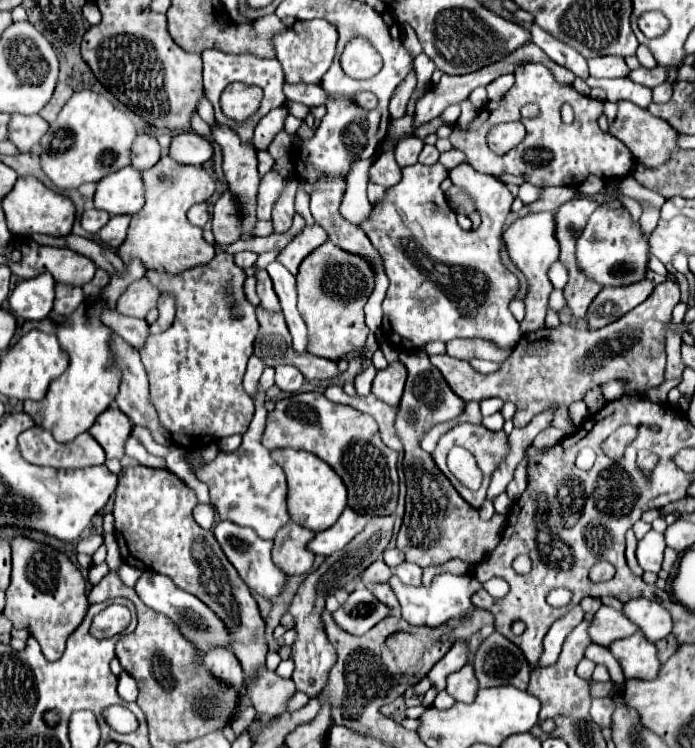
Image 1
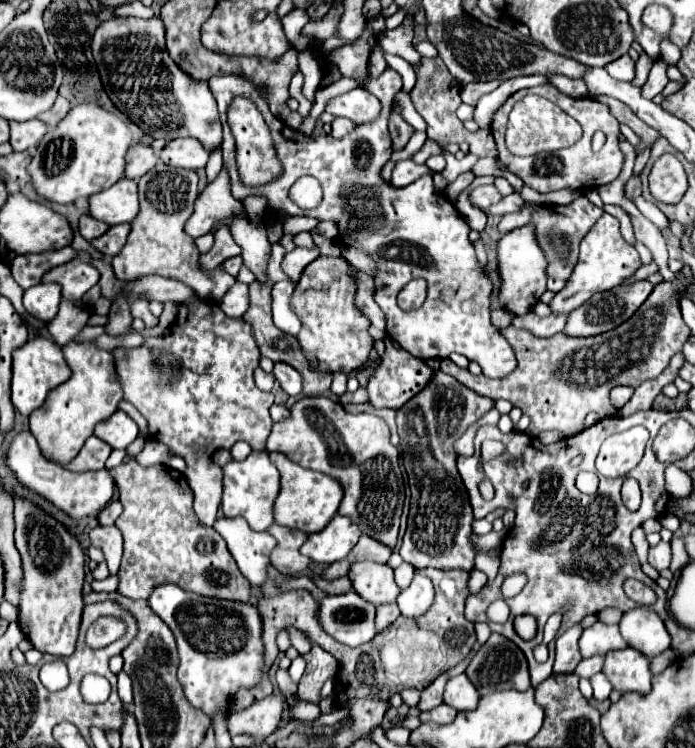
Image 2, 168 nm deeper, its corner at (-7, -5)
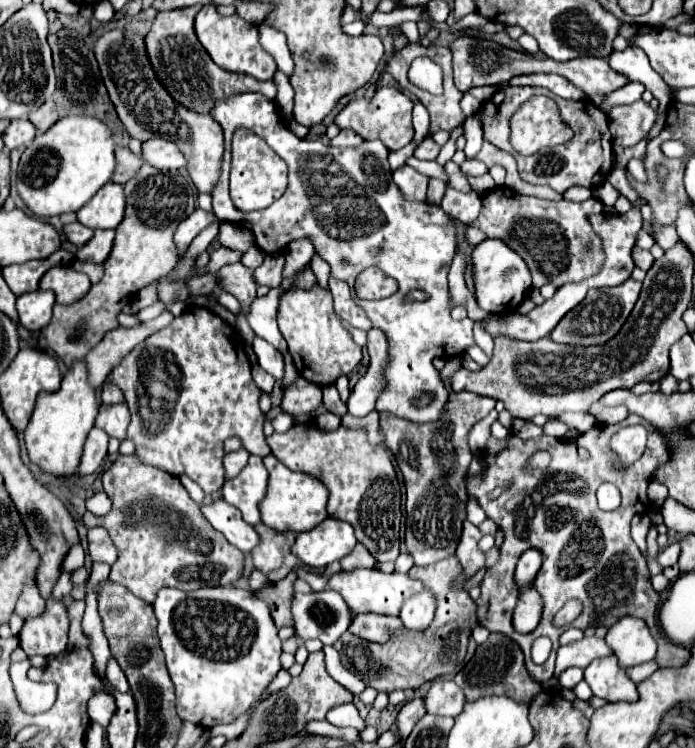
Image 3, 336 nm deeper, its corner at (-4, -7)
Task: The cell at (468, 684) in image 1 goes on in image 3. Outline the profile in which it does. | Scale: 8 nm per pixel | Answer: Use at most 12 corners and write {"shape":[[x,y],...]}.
{"shape":[[436,679],[424,699],[432,715],[456,717],[466,705],[454,681]]}

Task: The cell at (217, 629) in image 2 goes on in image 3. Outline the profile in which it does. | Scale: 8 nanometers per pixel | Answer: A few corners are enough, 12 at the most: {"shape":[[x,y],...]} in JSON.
{"shape":[[160,589],[176,711],[232,723],[280,667],[264,601]]}

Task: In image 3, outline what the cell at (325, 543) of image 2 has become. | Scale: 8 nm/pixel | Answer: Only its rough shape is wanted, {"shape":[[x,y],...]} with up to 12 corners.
{"shape":[[338,519],[298,533],[292,553],[308,567],[326,567],[356,547]]}

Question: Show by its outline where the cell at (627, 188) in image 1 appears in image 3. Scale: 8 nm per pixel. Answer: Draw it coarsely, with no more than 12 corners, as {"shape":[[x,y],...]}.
{"shape":[[626,47],[608,57],[608,65],[642,83],[660,101],[650,141],[664,127],[664,109],[670,103],[670,87],[650,67],[640,47]]}

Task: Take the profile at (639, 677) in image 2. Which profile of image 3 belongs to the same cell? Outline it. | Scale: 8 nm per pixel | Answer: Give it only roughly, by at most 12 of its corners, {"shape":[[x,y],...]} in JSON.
{"shape":[[614,655],[584,671],[596,697],[636,701],[636,683]]}

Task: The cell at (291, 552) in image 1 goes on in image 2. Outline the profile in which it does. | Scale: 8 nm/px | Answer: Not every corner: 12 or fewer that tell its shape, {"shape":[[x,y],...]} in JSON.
{"shape":[[273,523],[271,565],[283,575],[305,573],[311,559],[299,553],[303,531]]}

